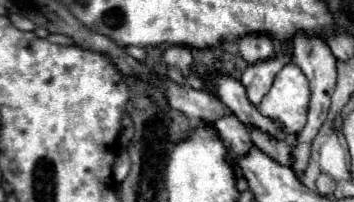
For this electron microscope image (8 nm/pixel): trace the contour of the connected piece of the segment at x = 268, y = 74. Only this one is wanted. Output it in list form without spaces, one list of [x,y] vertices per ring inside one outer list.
[[[280,52],[280,54],[274,54],[272,58],[264,60],[264,62],[254,62],[254,64],[250,64],[250,66],[244,70],[240,82],[246,86],[248,100],[250,100],[252,104],[256,104],[256,106],[260,104],[260,100],[264,98],[264,94],[270,90],[276,72],[278,72],[284,64],[288,64],[290,60],[292,60],[292,56],[290,56],[288,52]]]

